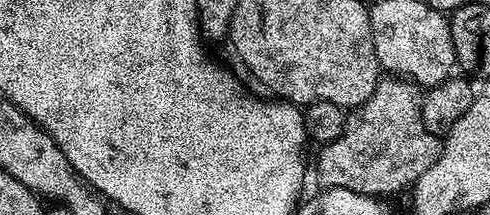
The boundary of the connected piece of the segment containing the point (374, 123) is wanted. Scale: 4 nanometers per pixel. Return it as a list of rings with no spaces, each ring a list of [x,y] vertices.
[[[382,78],[375,92],[347,115],[340,138],[321,145],[318,180],[323,189],[343,188],[382,198],[385,192],[413,186],[436,162],[439,151],[439,137],[424,126],[419,85],[405,78]]]

